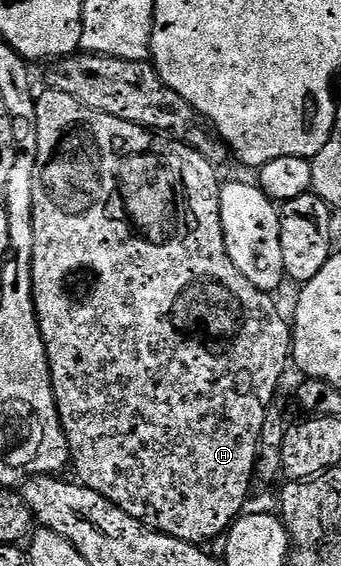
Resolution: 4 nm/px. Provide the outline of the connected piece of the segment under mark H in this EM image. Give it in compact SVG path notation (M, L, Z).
M52 90L40 93L37 96L37 117L39 158L33 215L33 293L37 316L41 319L53 393L69 443L72 471L77 471L76 479L85 487L103 494L103 498L115 502L119 510L127 510L131 518L147 527L189 544L204 545L204 540L213 540L217 535L220 537L228 533L230 524L246 511L249 483L254 483L257 471L263 418L267 418L267 410L279 394L280 388L277 387L285 376L285 367L291 364L293 333L290 321L281 317L274 297L247 282L239 266L231 262L221 221L223 184L217 181L218 169L207 162L203 154L156 130L91 110L83 102L71 98L71 94Z

